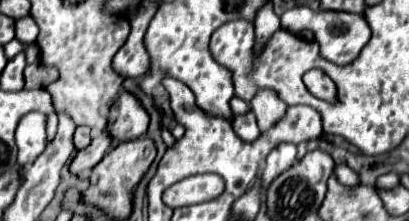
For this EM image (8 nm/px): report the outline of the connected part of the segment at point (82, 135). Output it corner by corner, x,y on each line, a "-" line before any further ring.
81,126
81,128
77,128
77,130
75,130
75,138
73,138
73,142
75,142
77,150
83,150
85,146
89,146
89,142
91,142
89,132
91,132
91,130
89,130
87,126

